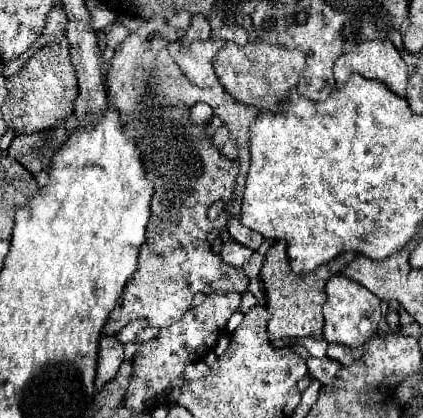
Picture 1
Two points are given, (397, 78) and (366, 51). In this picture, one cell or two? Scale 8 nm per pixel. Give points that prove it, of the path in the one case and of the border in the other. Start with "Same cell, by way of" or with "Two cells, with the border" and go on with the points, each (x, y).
Same cell, by way of (397, 76)

